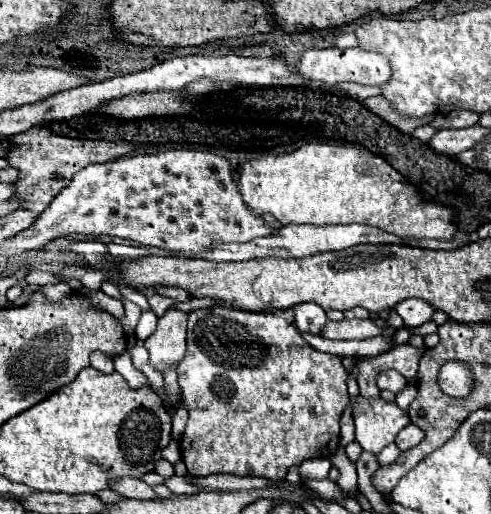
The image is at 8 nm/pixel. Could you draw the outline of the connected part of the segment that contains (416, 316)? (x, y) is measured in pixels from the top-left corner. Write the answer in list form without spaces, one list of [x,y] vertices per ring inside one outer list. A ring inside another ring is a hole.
[[[411,298],[411,300],[403,300],[393,308],[405,322],[405,326],[421,326],[425,322],[431,320],[431,314],[435,312],[427,302]]]

